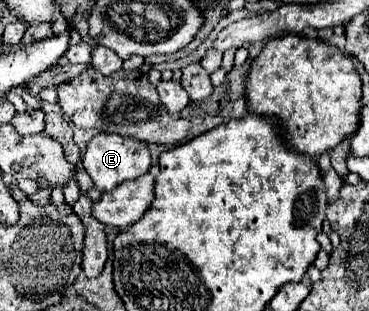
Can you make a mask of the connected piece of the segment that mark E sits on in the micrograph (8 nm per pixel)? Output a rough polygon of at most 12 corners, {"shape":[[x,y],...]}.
{"shape":[[99,133],[83,167],[101,193],[151,167],[143,141]]}

